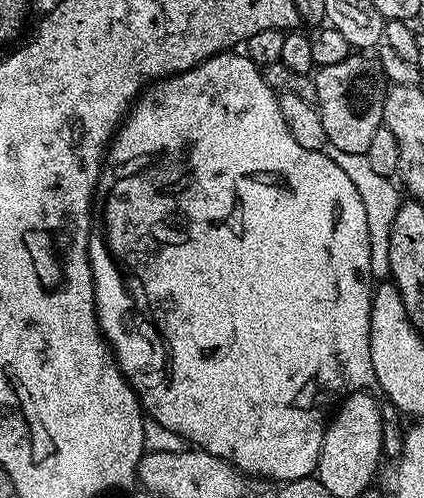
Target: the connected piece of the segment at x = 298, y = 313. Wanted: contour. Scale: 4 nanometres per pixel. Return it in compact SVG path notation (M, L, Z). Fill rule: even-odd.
M231 50L231 51L229 51L229 52L222 52L222 53L221 53L221 54L219 54L219 56L213 56L213 57L212 57L212 58L208 58L208 59L207 59L207 60L206 60L206 61L205 61L205 62L204 62L204 63L202 63L202 64L198 64L198 65L197 65L197 66L195 66L195 68L193 68L193 69L192 69L192 70L188 70L188 71L187 71L187 72L178 72L178 73L177 73L177 74L175 74L175 75L174 75L174 76L168 76L168 77L165 77L165 78L163 78L163 79L161 79L161 80L159 80L159 81L157 81L157 82L154 82L154 83L151 83L151 84L150 84L150 85L149 85L149 87L147 87L147 88L146 88L146 89L145 89L145 91L143 91L143 93L142 93L142 95L141 95L141 96L139 96L139 97L138 97L138 99L137 99L137 100L135 100L135 101L134 101L134 103L133 103L133 105L132 105L132 107L131 107L131 109L130 109L130 111L129 111L129 113L128 113L128 115L127 115L127 117L126 117L126 119L125 119L125 120L123 120L123 121L122 121L122 123L121 123L121 125L120 125L120 127L119 127L119 129L118 129L118 131L117 131L117 132L115 132L115 133L114 133L114 139L113 139L113 140L111 140L111 142L110 142L110 147L109 147L109 149L108 149L108 151L107 151L107 154L106 154L106 159L105 159L105 161L104 161L104 163L103 163L103 165L102 165L102 177L101 177L101 178L99 178L99 180L98 180L98 191L97 191L97 193L96 193L96 200L97 200L97 203L98 203L98 204L99 204L99 205L100 205L100 208L101 208L101 204L102 204L102 220L103 220L103 224L102 224L102 228L103 228L103 230L104 230L104 231L106 231L106 244L107 244L107 246L108 246L108 247L110 247L110 252L111 252L111 254L112 254L112 255L114 255L114 260L98 260L98 259L95 259L95 260L94 260L94 261L93 261L93 264L92 264L92 267L93 267L93 269L94 269L94 304L95 304L95 305L96 305L96 307L97 307L97 308L98 308L98 327L99 327L99 328L101 328L101 329L102 329L102 335L103 335L103 336L105 336L105 337L106 337L106 342L107 342L107 344L109 344L109 345L110 345L110 350L111 350L111 352L113 352L113 353L114 353L114 358L115 358L115 360L117 360L117 361L118 361L118 368L119 368L119 369L120 369L120 371L122 371L122 373L124 373L124 375L126 375L126 380L127 380L127 381L128 381L128 383L129 383L129 384L130 384L130 385L132 385L132 386L133 386L133 388L134 388L134 392L135 392L135 394L136 394L136 395L138 395L138 398L139 398L139 400L141 400L141 402L142 402L142 407L143 407L143 409L144 409L144 412L145 412L145 415L146 415L146 416L147 416L147 417L150 417L150 418L152 418L152 419L156 419L156 421L157 421L157 422L160 422L160 424L161 424L161 425L163 425L163 426L166 426L166 427L167 427L167 428L169 428L169 429L170 429L170 430L174 430L174 431L175 431L175 432L176 432L176 434L180 434L180 435L182 435L182 436L183 436L183 437L184 437L184 438L185 438L185 439L186 439L186 440L188 440L188 441L189 441L189 443L190 443L190 444L191 444L191 445L193 445L193 447L194 447L194 448L195 448L195 449L198 449L198 450L201 450L201 451L204 451L204 452L207 452L207 453L208 453L208 454L212 454L212 455L213 455L213 456L219 456L219 458L220 458L220 459L222 459L222 460L226 460L226 461L227 461L227 462L228 462L228 463L230 463L230 464L232 464L232 465L234 465L234 467L235 467L235 468L237 468L237 469L238 469L238 471L239 471L239 473L242 473L242 474L245 474L245 475L246 475L246 476L247 476L247 477L250 477L250 478L253 478L253 476L267 476L267 478L268 478L268 479L270 479L270 480L278 480L278 481L274 481L274 482L285 482L285 481L288 481L288 480L299 480L299 479L300 479L300 478L304 478L304 477L305 477L305 476L312 476L312 475L315 475L315 472L316 472L316 469L317 469L317 467L318 467L318 459L319 459L319 458L320 458L320 450L321 450L321 449L322 449L322 447L323 447L323 446L324 446L324 434L325 434L325 433L326 433L326 425L327 425L327 423L328 423L328 421L329 421L329 420L330 420L330 419L331 419L331 416L332 416L332 413L333 413L333 412L334 412L334 411L335 411L335 408L336 408L336 406L337 406L337 405L339 405L339 404L341 404L341 403L342 403L342 401L343 401L343 400L345 400L345 399L346 399L346 397L348 397L348 396L350 396L350 395L351 395L351 393L352 393L352 392L360 392L360 391L363 391L363 388L364 388L364 386L366 386L366 383L368 383L368 382L369 382L369 383L371 383L371 380L372 380L372 373L371 373L371 371L370 371L370 365L371 365L371 364L372 364L372 350L371 350L371 349L370 349L370 301L371 301L371 299L372 299L372 266L371 266L371 265L370 265L370 235L369 235L369 234L368 234L368 214L364 214L364 202L360 202L360 194L359 194L359 193L357 193L357 191L356 191L356 186L355 186L355 185L354 185L354 183L353 183L353 182L352 182L352 178L348 178L348 174L344 174L344 170L340 170L340 166L336 166L336 162L335 162L335 161L334 161L334 160L333 160L333 159L332 159L332 157L330 157L330 156L329 156L329 154L327 154L327 153L326 153L326 152L325 152L325 151L320 151L320 152L317 152L317 151L316 151L316 150L304 150L304 146L300 146L300 142L296 142L296 138L292 138L292 134L291 134L291 133L290 133L290 131L289 131L289 130L288 130L288 122L284 122L284 114L280 114L280 102L279 102L279 101L278 101L278 98L279 98L279 95L278 95L278 93L276 93L276 92L274 92L274 91L273 91L273 90L272 90L272 89L270 89L270 87L269 87L269 86L268 86L268 82L267 82L267 81L266 81L266 80L265 80L265 78L263 78L263 77L262 77L262 69L261 69L261 68L259 68L259 67L258 67L258 65L256 65L256 64L253 64L253 63L252 63L252 62L251 62L251 61L250 61L250 59L248 59L248 57L246 57L246 55L244 55L244 54L239 54L239 53L238 53L238 52L237 52L237 51L234 51L234 50Z

